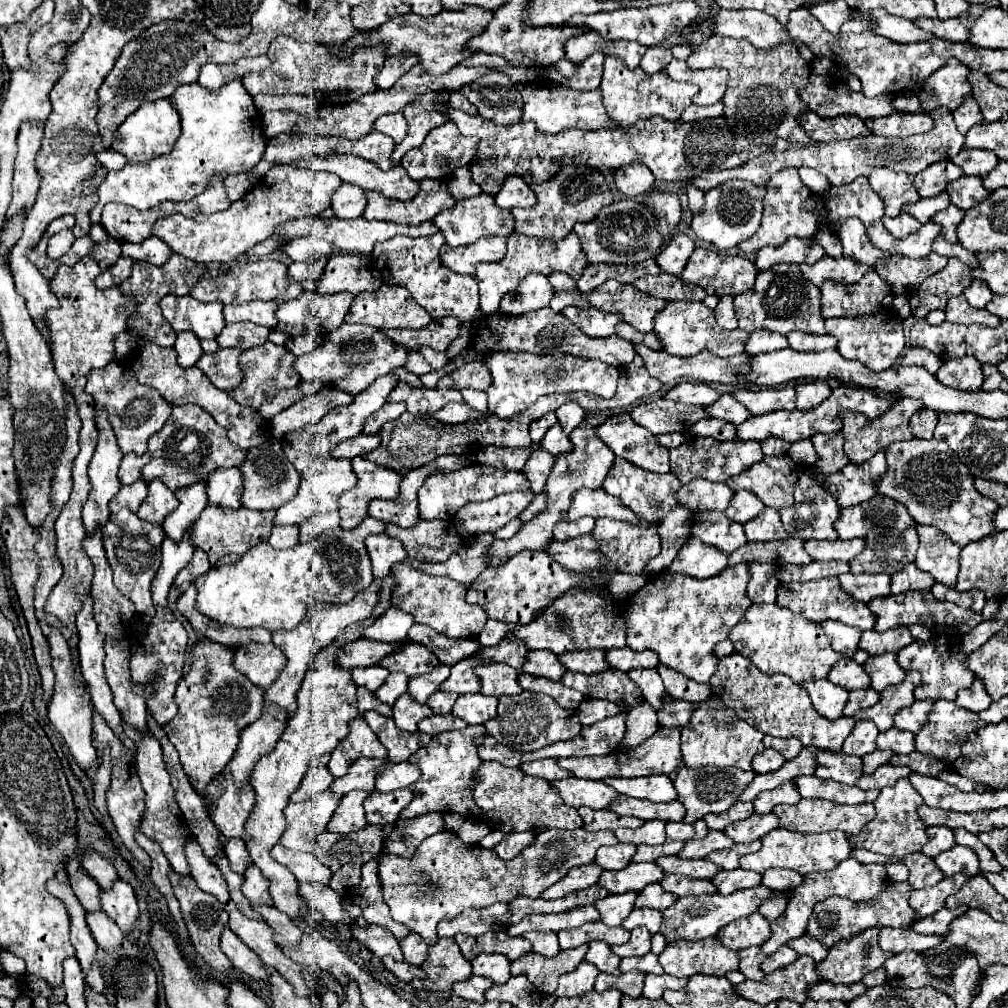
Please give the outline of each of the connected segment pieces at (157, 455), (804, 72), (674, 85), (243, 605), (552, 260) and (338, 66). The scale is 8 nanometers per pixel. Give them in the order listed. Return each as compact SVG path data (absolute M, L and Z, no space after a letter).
M197 404L173 406L173 412L163 430L149 438L149 454L151 462L141 470L143 480L151 482L153 478L159 478L161 482L165 482L165 486L169 486L169 490L207 482L207 476L213 470L221 466L241 466L241 462L245 460L245 450L233 446L233 442L229 442L225 434L225 428L217 426L213 416L201 410L201 406Z
M713 36L713 38L707 38L699 48L695 48L689 54L687 66L693 70L695 68L725 68L729 72L727 92L723 98L723 106L725 106L723 116L727 120L727 126L737 136L745 136L749 142L759 146L773 144L775 140L781 140L781 138L789 142L811 142L811 138L805 134L805 130L801 130L801 124L797 122L797 118L801 118L801 114L805 114L807 110L805 102L801 102L799 90L805 88L805 82L811 74L811 66L797 54L797 48L793 44L759 50L759 48L753 48L747 40L735 40L729 36Z
M615 56L605 58L603 80L601 80L599 90L603 92L603 104L607 108L609 118L613 118L619 126L633 126L635 122L651 118L655 114L659 114L659 116L663 116L667 120L679 120L683 110L687 106L691 106L693 96L699 92L695 84L691 84L691 82L675 82L663 72L647 76L641 68L629 70Z
M367 516L365 522L353 530L335 528L323 532L317 540L297 544L293 550L275 550L267 542L261 542L249 548L237 564L211 568L197 578L197 608L223 626L261 626L271 632L281 628L289 630L307 614L309 602L347 602L371 584L373 572L365 538L383 530L383 522Z
M513 232L509 236L509 244L507 244L507 254L501 262L483 262L477 266L475 278L479 282L479 298L481 298L481 310L485 316L499 312L499 302L501 298L519 286L519 282L529 274L529 272L539 272L539 274L551 274L551 272L567 272L571 274L573 280L579 280L585 266L589 266L589 262L585 262L585 252L581 250L581 242L575 234L569 234L567 238L563 238L561 242L551 242L545 238L529 238L523 234Z
M279 36L271 42L267 58L271 60L271 66L267 66L261 72L251 72L243 76L243 86L251 96L255 94L313 96L317 90L329 90L329 88L349 88L349 90L355 90L357 94L365 94L365 92L377 90L373 78L379 74L385 62L385 46L359 48L357 54L349 62L343 62L337 56L331 56L323 44L297 42L289 36Z

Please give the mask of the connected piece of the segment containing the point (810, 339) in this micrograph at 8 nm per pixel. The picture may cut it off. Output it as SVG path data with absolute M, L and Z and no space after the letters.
M791 332L787 336L789 346L799 352L811 352L811 350L827 350L827 348L837 348L837 338L823 334L823 336L813 336L805 332Z

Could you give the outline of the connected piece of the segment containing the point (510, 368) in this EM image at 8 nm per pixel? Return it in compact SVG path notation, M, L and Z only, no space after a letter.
M497 352L491 358L487 358L485 364L489 366L489 372L493 376L493 384L487 390L489 412L499 418L511 418L527 410L543 394L585 390L601 398L613 398L619 382L619 370L615 366L609 366L601 360L587 360L569 354L535 356L529 352L521 352L521 354Z

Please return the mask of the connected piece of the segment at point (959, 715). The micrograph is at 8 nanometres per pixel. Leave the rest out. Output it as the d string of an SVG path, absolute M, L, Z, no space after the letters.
M937 700L929 722L915 734L915 750L933 754L937 760L953 762L961 756L961 742L981 726L985 726L985 722L979 714L961 710L955 702Z

